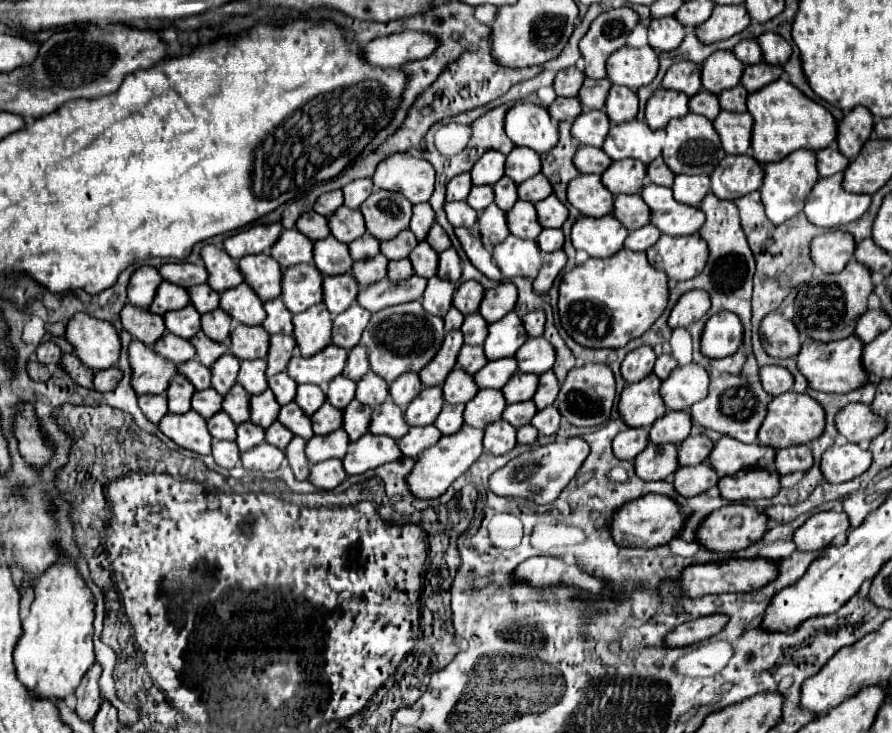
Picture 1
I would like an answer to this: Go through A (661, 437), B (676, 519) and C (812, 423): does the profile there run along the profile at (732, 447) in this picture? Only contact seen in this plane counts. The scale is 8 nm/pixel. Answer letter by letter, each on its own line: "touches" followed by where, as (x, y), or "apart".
A: apart
B: apart
C: touches (766, 445)

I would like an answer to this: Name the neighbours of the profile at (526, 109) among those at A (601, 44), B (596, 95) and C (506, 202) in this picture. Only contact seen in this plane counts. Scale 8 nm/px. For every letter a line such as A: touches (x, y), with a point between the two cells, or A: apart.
A: apart
B: apart
C: apart

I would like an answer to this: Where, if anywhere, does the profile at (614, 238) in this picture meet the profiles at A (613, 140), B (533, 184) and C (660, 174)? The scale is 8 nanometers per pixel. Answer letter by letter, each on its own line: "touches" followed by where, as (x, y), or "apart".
A: apart
B: apart
C: apart

